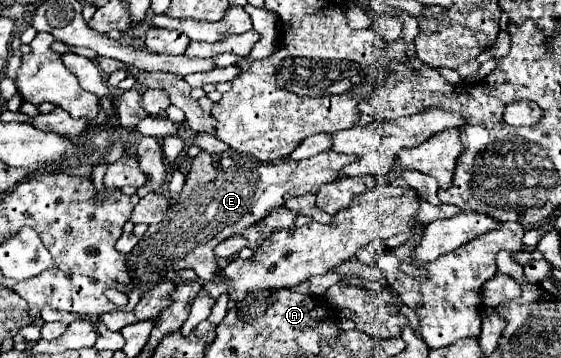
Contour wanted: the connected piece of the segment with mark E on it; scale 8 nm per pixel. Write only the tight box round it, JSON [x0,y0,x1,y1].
[125,151,355,291]

